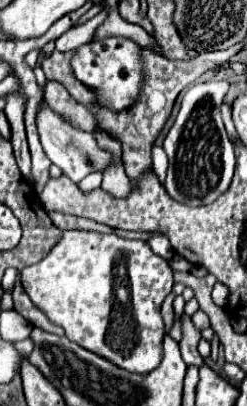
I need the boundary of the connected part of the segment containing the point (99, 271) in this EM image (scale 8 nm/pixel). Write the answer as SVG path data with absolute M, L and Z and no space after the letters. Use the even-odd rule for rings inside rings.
M65 230L59 244L41 262L21 270L21 284L31 302L47 314L47 318L65 330L65 336L111 360L115 366L147 374L163 360L163 336L165 324L161 318L161 304L173 288L173 272L167 260L155 256L147 242L127 240L115 234L97 234L81 230Z

